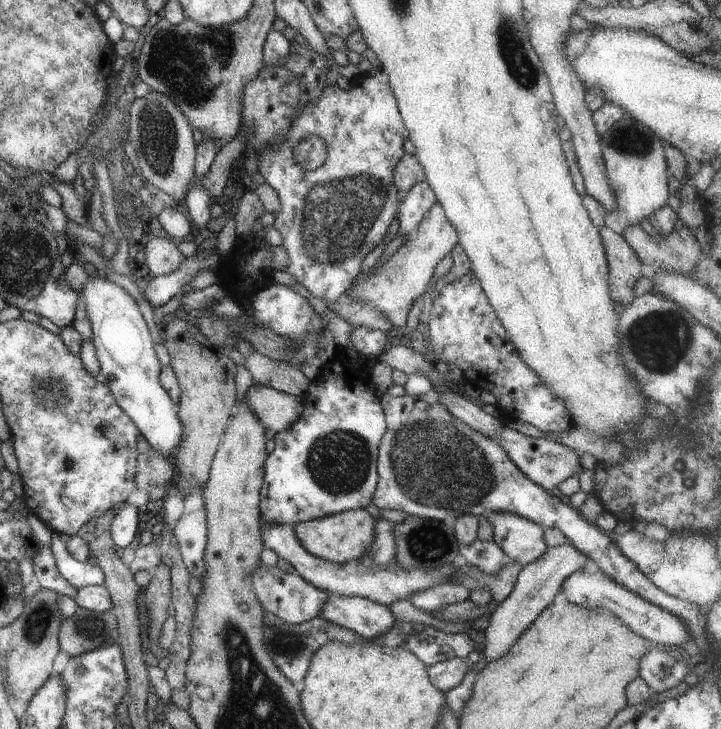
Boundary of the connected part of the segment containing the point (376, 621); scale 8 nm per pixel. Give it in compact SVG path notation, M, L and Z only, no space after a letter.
M331 593L317 616L367 639L385 634L396 622L388 606L366 598Z

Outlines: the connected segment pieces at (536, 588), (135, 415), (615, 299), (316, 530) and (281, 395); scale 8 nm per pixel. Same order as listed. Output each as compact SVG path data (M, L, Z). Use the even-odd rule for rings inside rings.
M559 544L559 546L547 547L541 556L521 567L511 592L488 615L489 624L483 630L483 650L480 653L485 663L507 654L507 650L521 636L521 632L533 622L539 612L549 605L553 596L560 591L563 578L581 569L586 559L587 556L579 552L575 546Z
M99 276L87 277L87 282L78 290L78 294L81 294L87 310L90 340L96 352L99 370L105 378L104 384L117 406L134 422L149 446L171 460L181 442L178 404L174 404L167 396L167 391L159 382L161 365L155 357L154 344L135 300L122 287Z
M605 226L598 230L608 268L608 294L613 303L625 306L633 300L633 285L645 269L622 235Z
M355 509L321 516L307 522L298 522L291 528L299 544L309 554L335 564L343 564L352 560L359 561L362 558L365 550L373 542L373 524L375 515L372 510Z
M258 383L247 388L242 401L264 428L275 433L289 428L302 412L301 398Z

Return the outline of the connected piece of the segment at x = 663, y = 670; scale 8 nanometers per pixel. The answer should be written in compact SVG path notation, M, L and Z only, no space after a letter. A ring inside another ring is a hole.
M653 646L639 660L639 674L652 695L677 685L691 670L681 660L674 660L666 648Z

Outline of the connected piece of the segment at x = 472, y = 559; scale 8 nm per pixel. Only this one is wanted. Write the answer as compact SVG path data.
M475 538L467 546L457 546L457 552L465 558L467 565L474 566L485 574L497 574L510 561L499 545L491 540Z

